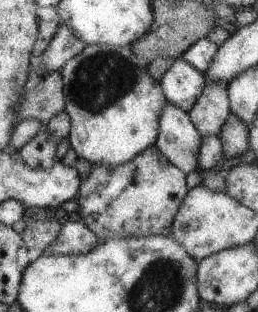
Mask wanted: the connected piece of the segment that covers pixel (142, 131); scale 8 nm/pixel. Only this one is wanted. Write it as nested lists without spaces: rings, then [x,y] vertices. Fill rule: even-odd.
[[[87,44],[79,54],[67,61],[59,70],[63,80],[64,111],[70,118],[70,147],[78,157],[93,164],[117,166],[129,162],[143,150],[156,144],[159,115],[168,103],[159,80],[155,80],[147,70],[147,60],[139,58],[132,46],[109,46],[107,44]]]

